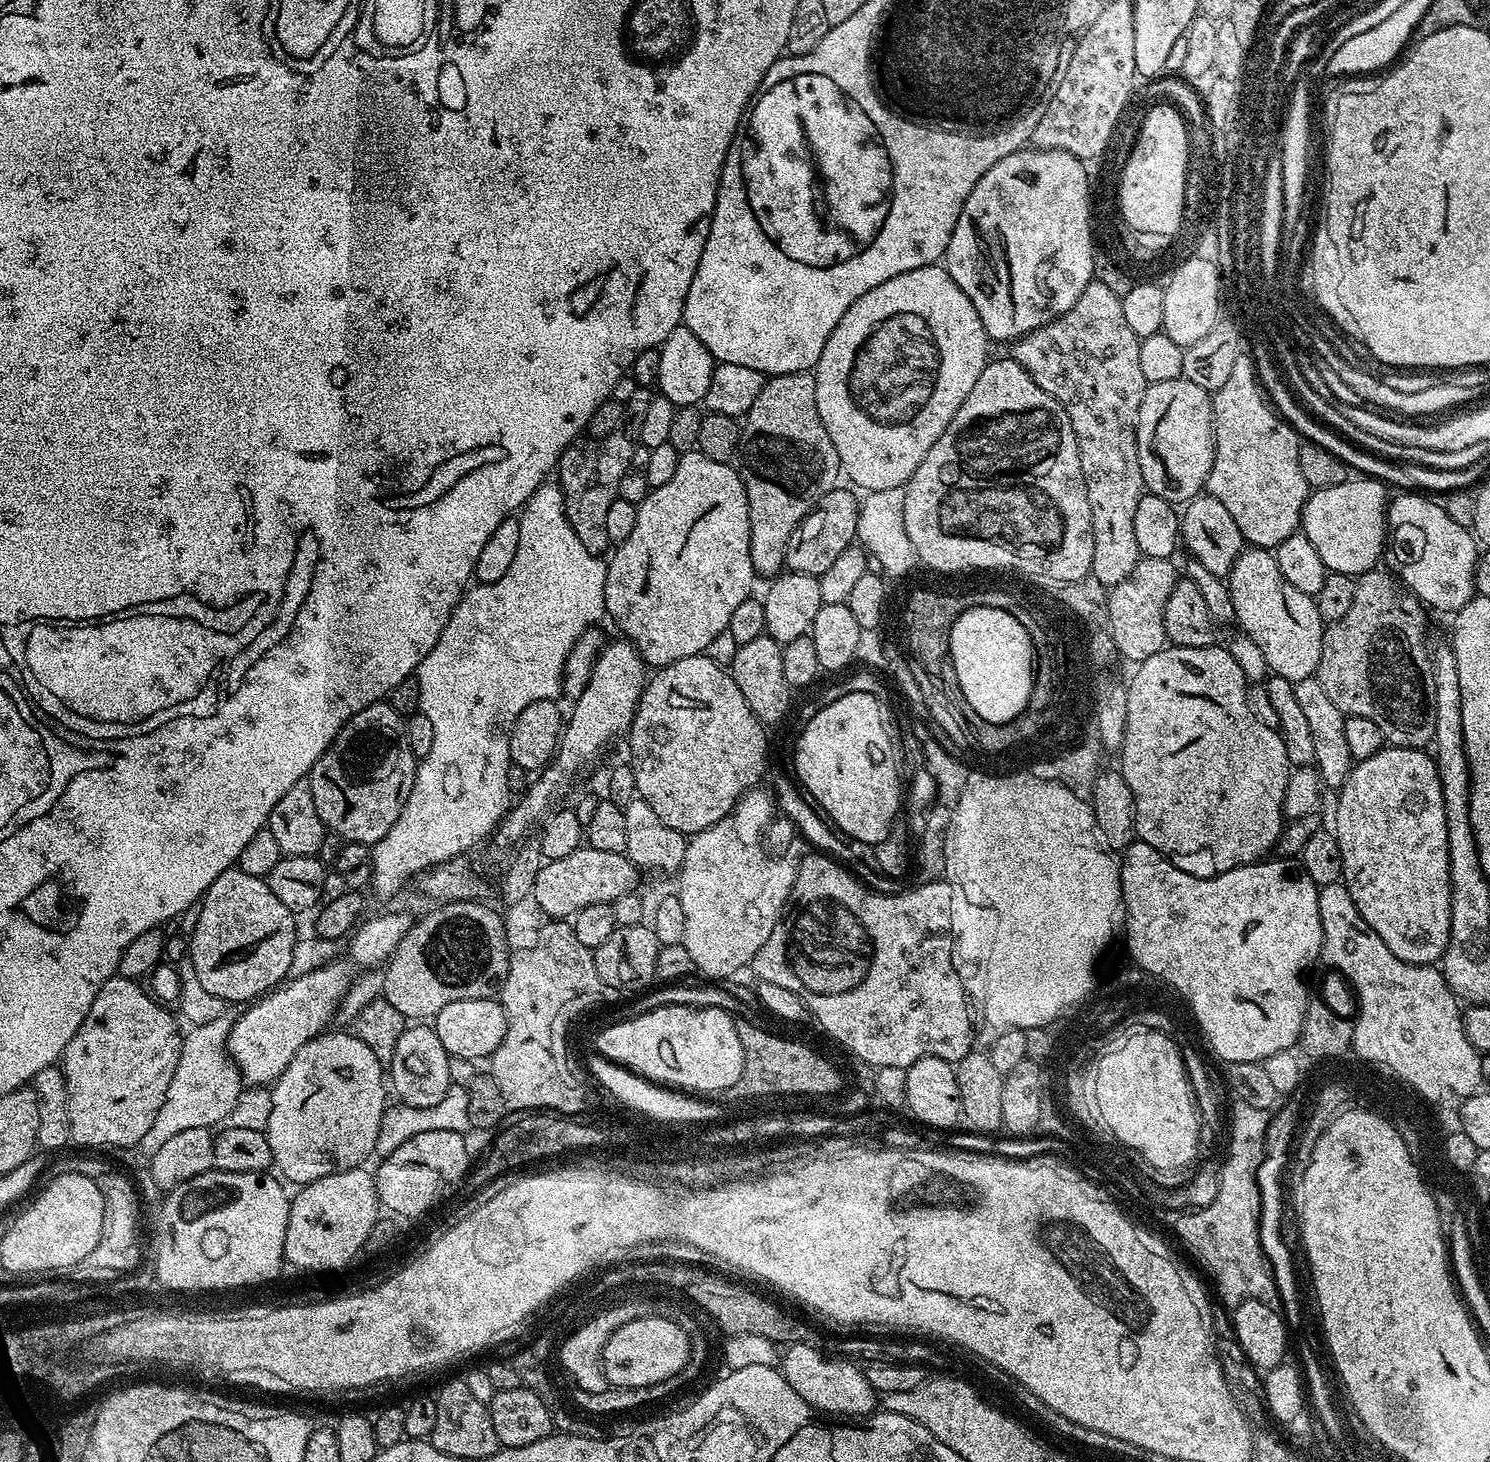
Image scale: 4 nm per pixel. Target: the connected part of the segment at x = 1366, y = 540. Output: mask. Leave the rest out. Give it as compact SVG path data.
M1349 478L1342 486L1315 489L1304 504L1302 531L1310 542L1314 542L1314 550L1322 557L1322 562L1329 572L1341 572L1353 578L1362 572L1373 571L1380 560L1380 551L1386 548L1386 517L1390 503L1389 489L1375 478Z

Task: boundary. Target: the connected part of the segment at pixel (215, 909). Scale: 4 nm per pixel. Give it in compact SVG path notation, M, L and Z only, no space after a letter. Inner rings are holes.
M239 866L227 868L210 882L198 901L199 908L200 913L197 914L196 925L192 928L192 937L188 940L187 963L209 994L214 994L214 998L225 1002L248 1002L281 983L280 975L289 971L292 951L298 943L297 917L285 904L278 902L278 898L274 898L267 879L246 874Z

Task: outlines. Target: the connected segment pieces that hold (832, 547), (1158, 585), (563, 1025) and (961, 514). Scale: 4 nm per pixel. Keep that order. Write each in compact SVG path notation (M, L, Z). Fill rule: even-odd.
M843 486L831 488L802 518L786 542L784 568L798 574L819 578L842 555L842 550L853 547L860 513L860 500L855 491L847 492ZM853 492L853 493L852 493Z
M1145 556L1130 570L1122 582L1111 585L1108 597L1112 609L1113 627L1116 628L1114 648L1128 662L1138 658L1150 658L1166 646L1168 635L1164 629L1166 598L1174 590L1178 579L1176 568L1169 558L1150 558Z
M556 918L551 922L544 922L532 945L511 953L508 972L498 988L498 999L504 1008L508 1029L498 1050L490 1057L490 1075L494 1082L498 1082L498 1090L502 1090L505 1109L551 1110L557 1114L583 1113L586 1082L580 1077L580 1072L568 1053L568 1027L579 1012L600 1003L611 1006L618 1000L616 989L605 988L602 978L598 978L593 949L578 942L567 919Z
M1005 358L1005 360L989 359L985 364L982 374L978 374L978 382L974 382L974 390L966 394L966 402L950 418L950 426L930 446L930 454L922 458L918 470L904 485L904 518L908 524L908 532L911 532L912 540L916 541L916 547L920 555L924 556L923 567L937 573L940 568L963 568L965 565L1015 565L1024 569L1024 576L1045 576L1048 582L1070 583L1082 579L1092 571L1092 559L1094 558L1094 530L1090 522L1090 502L1086 494L1086 482L1082 474L1082 462L1080 451L1074 430L1070 426L1070 418L1066 410L1053 396L1046 394L1034 378L1018 363L1018 361Z

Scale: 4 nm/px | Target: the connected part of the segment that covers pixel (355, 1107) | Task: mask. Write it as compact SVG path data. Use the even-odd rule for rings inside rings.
M325 1030L303 1044L270 1088L272 1109L266 1129L268 1149L275 1171L289 1185L303 1186L335 1172L359 1168L365 1163L363 1160L368 1155L371 1157L376 1150L378 1126L386 1107L385 1069L384 1072L380 1069L383 1068L382 1061L376 1057L374 1050L370 1050L370 1046L366 1046L366 1042L359 1040L351 1031L332 1031Z

